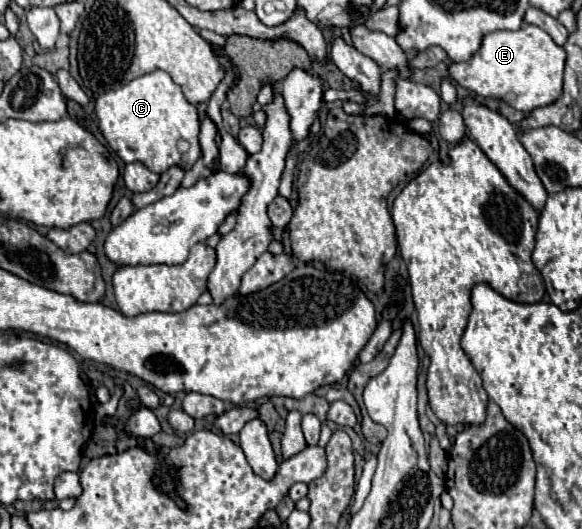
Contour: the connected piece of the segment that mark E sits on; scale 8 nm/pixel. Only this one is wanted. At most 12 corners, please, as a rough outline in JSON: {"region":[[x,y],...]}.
{"region":[[524,23],[450,77],[520,111],[562,93],[564,47]]}

